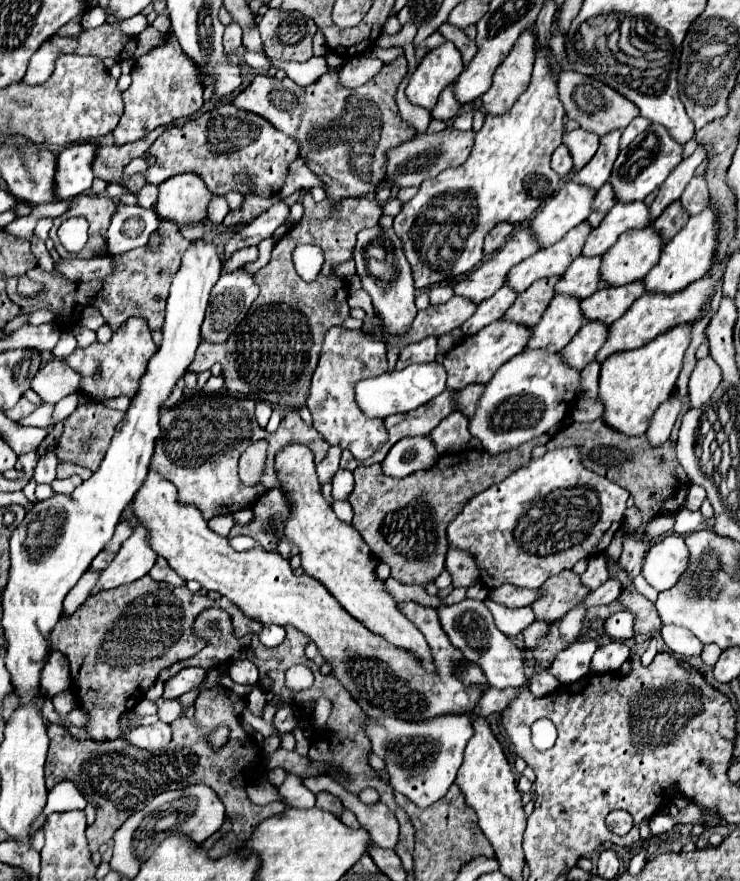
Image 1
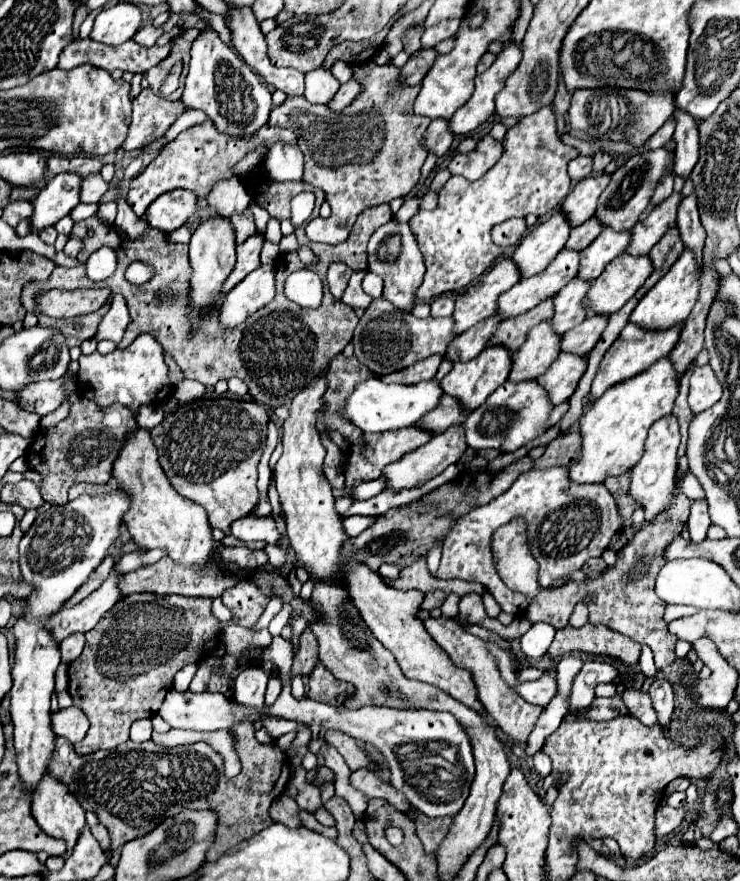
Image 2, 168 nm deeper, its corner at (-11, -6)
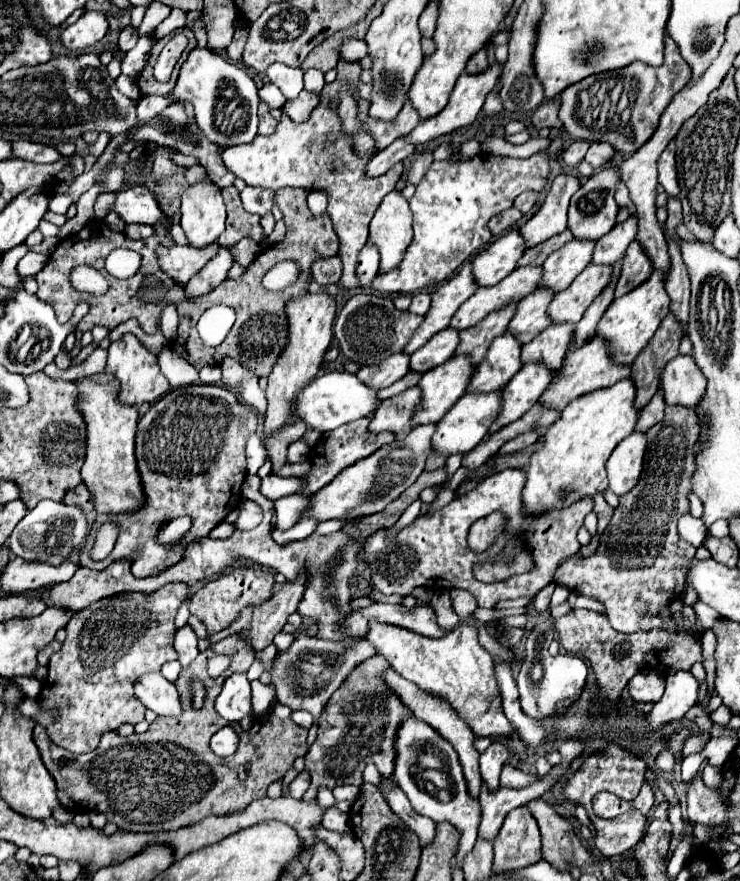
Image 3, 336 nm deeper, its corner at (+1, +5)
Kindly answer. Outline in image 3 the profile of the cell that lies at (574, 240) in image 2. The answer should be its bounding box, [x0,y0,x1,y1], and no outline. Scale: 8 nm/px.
[521,229,573,265]

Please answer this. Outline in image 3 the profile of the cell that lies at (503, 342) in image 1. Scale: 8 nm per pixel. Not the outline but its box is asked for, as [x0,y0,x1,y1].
[411,357,471,427]

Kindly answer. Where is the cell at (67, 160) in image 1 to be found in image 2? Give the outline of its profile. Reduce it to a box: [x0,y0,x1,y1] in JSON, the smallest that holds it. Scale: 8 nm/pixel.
[33,172,83,232]

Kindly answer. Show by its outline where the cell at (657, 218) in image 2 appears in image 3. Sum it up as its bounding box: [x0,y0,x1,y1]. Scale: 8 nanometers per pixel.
[593,217,637,265]

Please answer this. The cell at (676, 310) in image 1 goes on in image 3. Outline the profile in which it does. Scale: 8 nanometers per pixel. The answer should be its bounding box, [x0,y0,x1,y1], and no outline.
[539,339,631,411]

